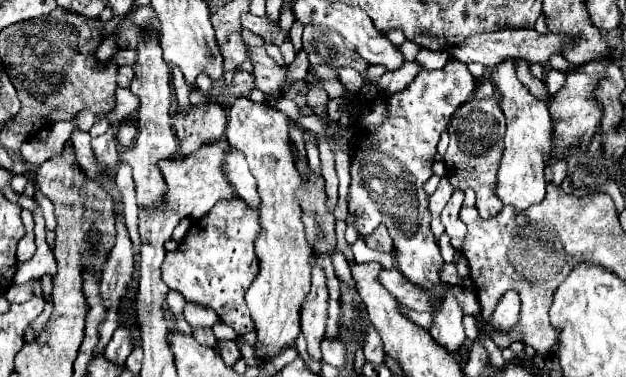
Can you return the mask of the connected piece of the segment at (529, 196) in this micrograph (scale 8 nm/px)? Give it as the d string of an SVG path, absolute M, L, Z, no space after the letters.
M505 60L495 66L491 72L491 80L501 92L501 110L507 118L505 132L505 150L497 174L497 196L503 204L513 204L517 210L525 210L531 204L541 202L545 196L545 162L543 154L551 150L551 116L547 106L531 96L527 86L517 78L517 62Z

